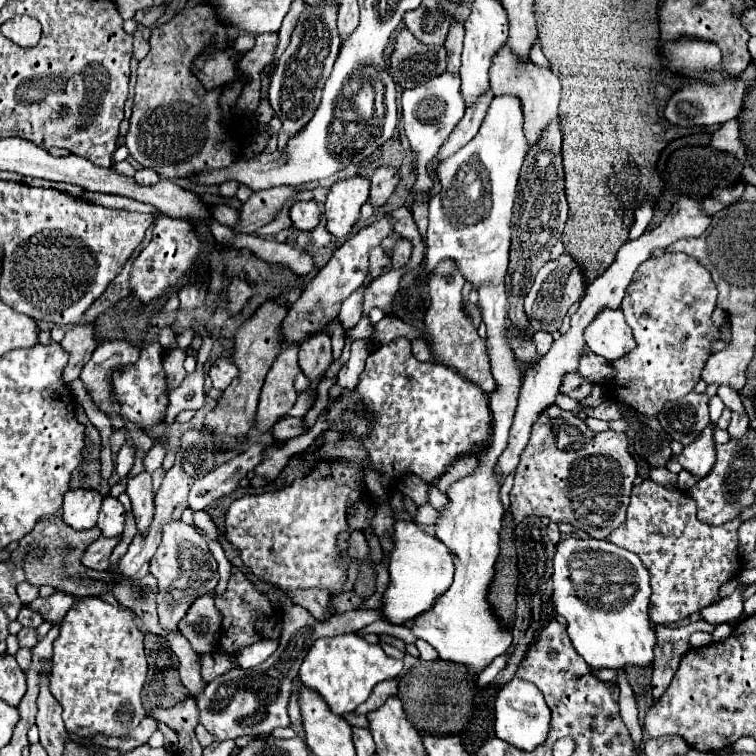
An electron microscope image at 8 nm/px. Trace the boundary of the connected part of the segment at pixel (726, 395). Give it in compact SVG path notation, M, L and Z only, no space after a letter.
M721 386L717 394L733 412L745 412L745 406L743 406L743 402L741 402L741 398L739 398L739 394L735 390L731 390L727 386Z

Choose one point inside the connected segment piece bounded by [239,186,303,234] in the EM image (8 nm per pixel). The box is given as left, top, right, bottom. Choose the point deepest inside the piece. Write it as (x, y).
(262, 207)

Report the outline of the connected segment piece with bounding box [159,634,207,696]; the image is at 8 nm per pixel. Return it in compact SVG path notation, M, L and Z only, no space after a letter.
M160 634L171 644L171 650L179 658L179 674L183 680L183 686L189 690L191 696L199 696L205 688L205 680L201 676L201 662L195 650L189 646L189 642L181 634Z

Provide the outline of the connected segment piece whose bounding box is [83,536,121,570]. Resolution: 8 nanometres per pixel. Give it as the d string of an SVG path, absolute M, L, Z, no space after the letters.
M101 536L87 548L87 552L83 556L83 564L87 564L89 568L95 568L95 570L107 570L107 558L111 556L111 552L119 544L119 540L121 540L121 536L115 536L115 538Z

